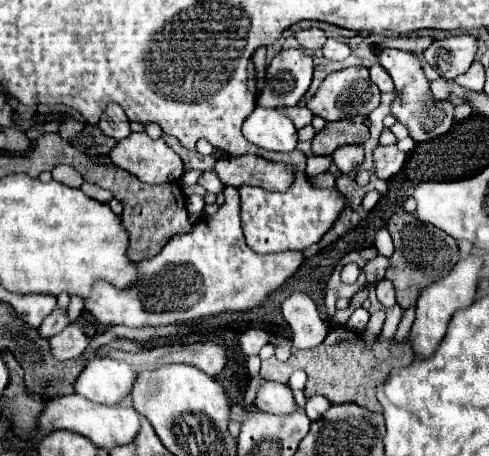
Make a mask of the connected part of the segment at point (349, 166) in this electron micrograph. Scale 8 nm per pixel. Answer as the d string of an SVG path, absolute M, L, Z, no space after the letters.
M359 145L339 147L331 157L333 157L333 163L339 173L351 173L363 161L363 147L359 147Z

